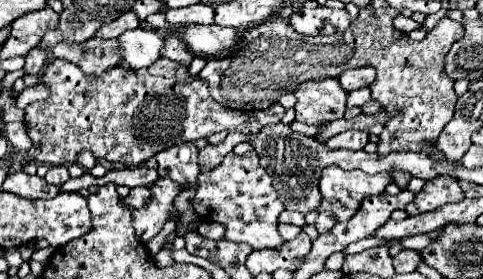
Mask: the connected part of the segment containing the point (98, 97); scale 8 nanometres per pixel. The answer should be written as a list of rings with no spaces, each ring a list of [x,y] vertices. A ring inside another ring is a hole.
[[[55,59],[49,63],[41,77],[51,87],[51,95],[45,101],[35,101],[25,107],[25,129],[33,145],[25,151],[27,159],[45,165],[73,165],[77,163],[77,155],[81,151],[91,151],[97,159],[107,159],[111,163],[123,165],[139,165],[153,157],[155,153],[185,141],[197,141],[199,137],[211,137],[213,133],[227,131],[227,133],[259,133],[265,125],[279,123],[285,109],[283,105],[275,103],[265,111],[253,113],[237,113],[231,109],[221,107],[215,99],[211,99],[207,91],[207,83],[199,77],[191,77],[187,67],[169,59],[159,59],[151,67],[139,69],[135,73],[125,73],[123,67],[115,67],[99,77],[87,77],[77,65]]]

